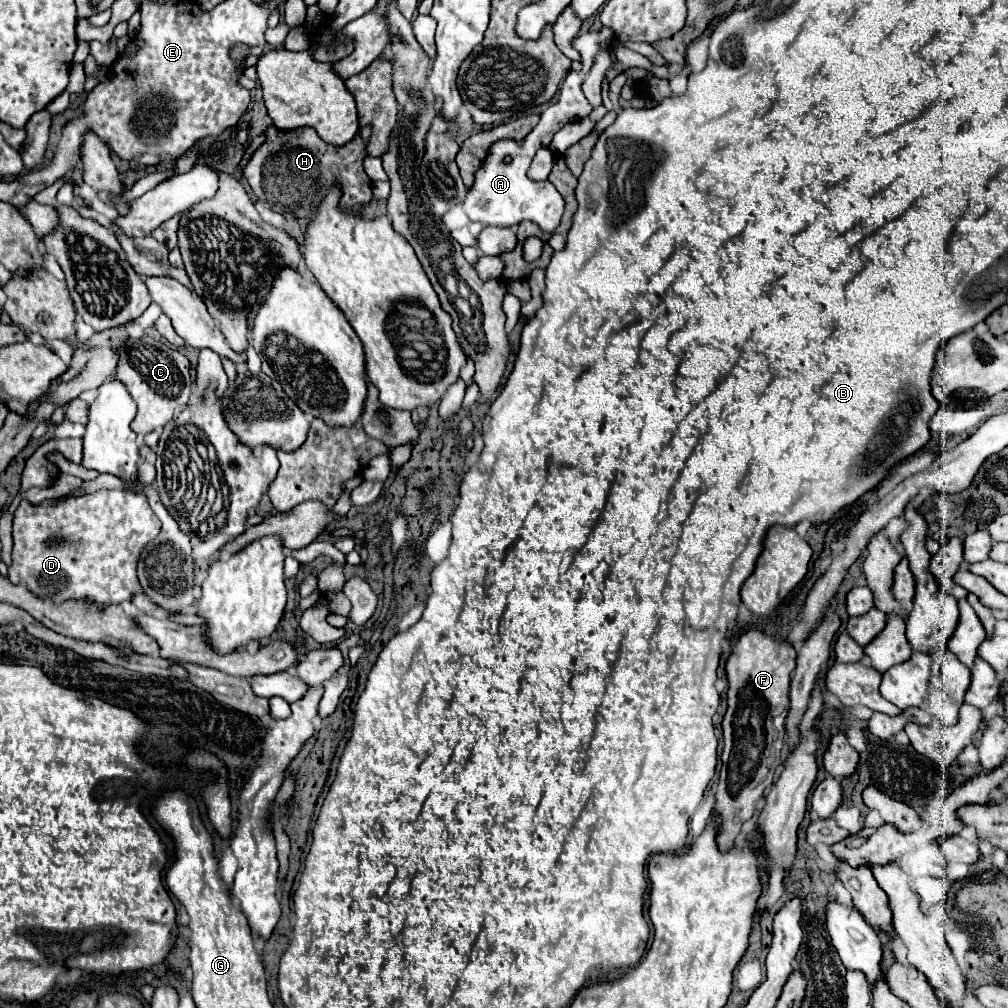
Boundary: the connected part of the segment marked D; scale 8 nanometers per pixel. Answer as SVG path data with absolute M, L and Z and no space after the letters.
M99 490L91 496L67 498L31 506L21 500L13 518L13 564L9 566L9 580L25 584L39 598L61 604L71 598L89 598L101 606L121 604L131 600L133 592L141 592L137 580L137 558L141 550L159 534L161 522L149 508L145 496L125 490Z

